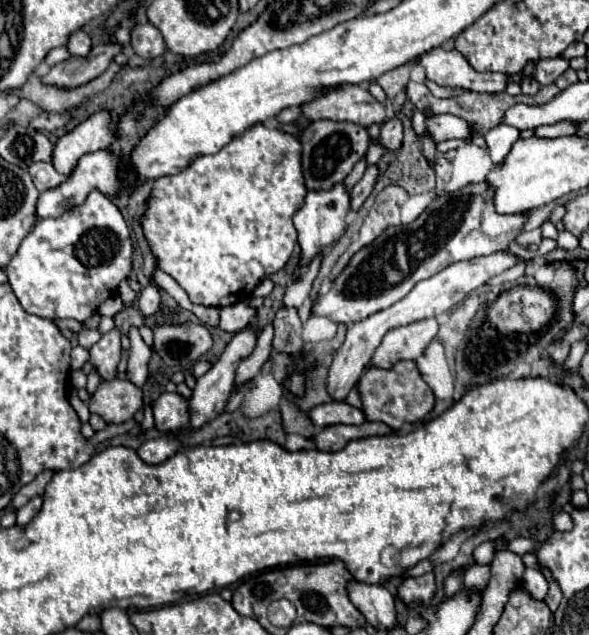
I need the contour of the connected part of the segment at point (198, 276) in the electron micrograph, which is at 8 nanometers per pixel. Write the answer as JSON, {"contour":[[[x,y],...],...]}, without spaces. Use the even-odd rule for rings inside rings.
{"contour":[[[257,124],[253,128],[249,128],[249,132],[245,132],[243,136],[237,136],[237,140],[231,140],[225,148],[221,148],[221,152],[213,154],[213,156],[199,156],[191,162],[189,168],[181,170],[177,176],[161,176],[157,178],[155,186],[153,186],[153,194],[149,200],[149,212],[147,216],[141,220],[143,232],[151,244],[151,250],[157,258],[157,266],[167,272],[171,278],[175,278],[175,282],[189,294],[193,304],[203,304],[203,306],[229,306],[235,302],[243,302],[245,298],[251,296],[251,292],[255,290],[255,286],[263,280],[263,276],[275,274],[277,270],[281,270],[287,260],[291,258],[291,252],[297,244],[297,232],[293,226],[293,214],[301,208],[303,200],[305,200],[305,180],[303,180],[303,172],[301,172],[301,144],[297,138],[293,138],[287,132],[281,132],[279,128],[267,128],[263,124]]]}

